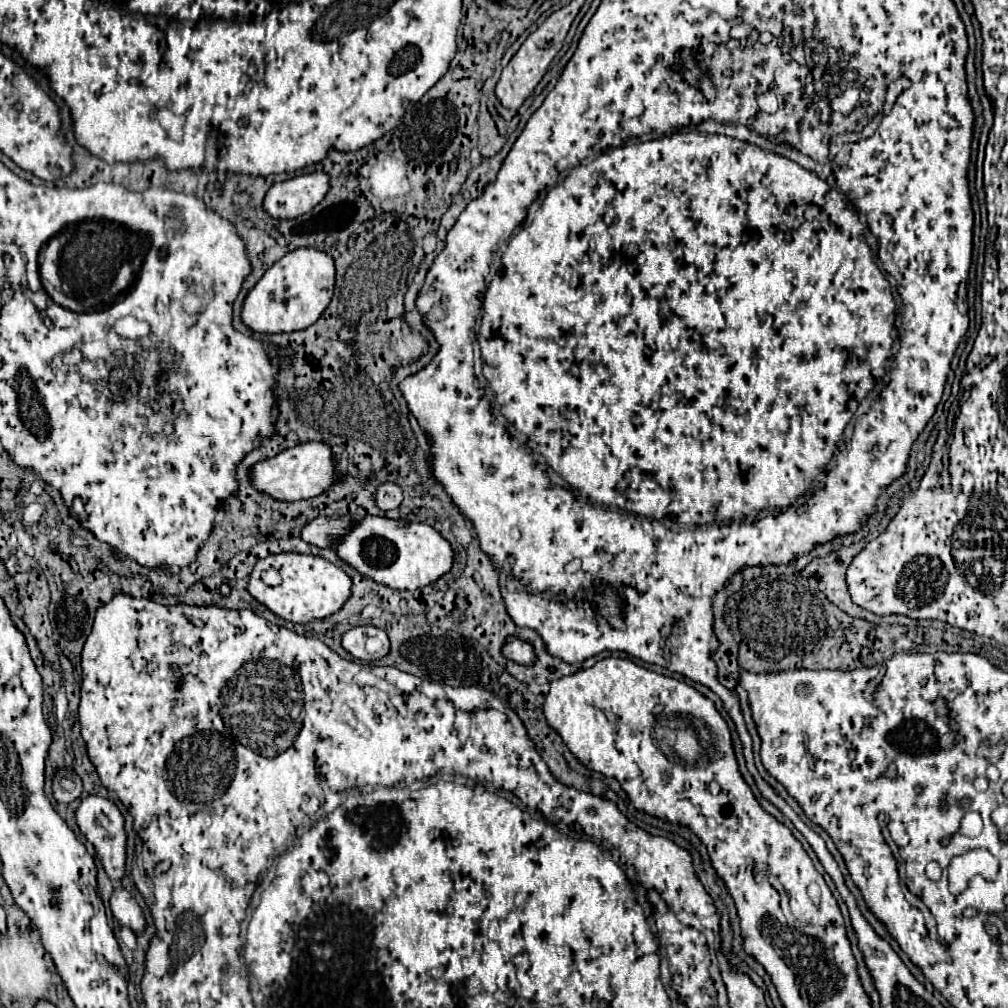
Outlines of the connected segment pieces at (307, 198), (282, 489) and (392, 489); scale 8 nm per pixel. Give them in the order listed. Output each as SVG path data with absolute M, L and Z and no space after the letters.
M325 171L297 175L275 183L263 201L263 209L275 219L295 219L311 211L329 193L331 181Z
M309 441L309 443L299 443L287 451L281 451L273 459L265 459L251 469L253 485L271 495L273 499L283 499L283 501L299 501L299 499L311 499L327 491L335 481L335 453L331 453L331 447L321 443L321 441Z
M383 483L375 493L375 501L383 511L397 509L403 501L403 489L397 483Z

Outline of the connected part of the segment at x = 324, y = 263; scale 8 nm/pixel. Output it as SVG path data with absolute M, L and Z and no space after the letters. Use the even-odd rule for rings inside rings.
M299 247L279 259L251 289L243 303L243 323L257 333L291 333L313 325L331 303L335 261L321 249Z

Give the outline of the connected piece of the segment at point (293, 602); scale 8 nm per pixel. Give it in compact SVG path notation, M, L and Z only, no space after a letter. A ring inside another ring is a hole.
M279 553L259 559L247 583L247 591L251 597L269 607L275 615L295 623L307 623L311 619L323 619L337 613L351 597L351 587L353 581L341 567L323 557L301 555L301 553ZM269 567L279 569L283 577L283 583L279 587L265 587L265 583L261 581L261 571Z

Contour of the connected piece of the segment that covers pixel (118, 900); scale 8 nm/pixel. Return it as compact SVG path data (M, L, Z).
M115 887L111 899L111 913L113 917L117 919L117 923L121 927L129 927L133 933L143 933L143 929L147 927L147 921L145 921L145 915L139 907L139 903L133 899L133 895L125 889L125 887Z

